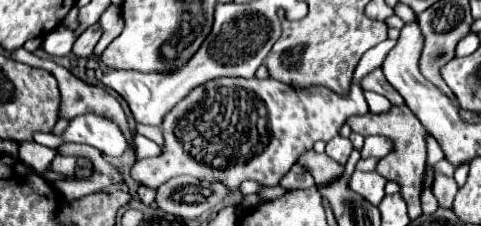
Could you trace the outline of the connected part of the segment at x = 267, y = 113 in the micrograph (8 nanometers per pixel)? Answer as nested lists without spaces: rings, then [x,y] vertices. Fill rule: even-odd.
[[[387,39],[361,57],[347,97],[325,87],[293,89],[271,77],[221,77],[195,87],[163,119],[165,147],[161,157],[139,159],[131,169],[131,177],[149,187],[159,187],[167,179],[185,173],[203,181],[219,181],[227,187],[239,187],[247,179],[261,185],[277,185],[297,157],[311,149],[315,141],[337,137],[347,117],[369,111],[361,79],[383,65],[393,45],[395,41]]]

